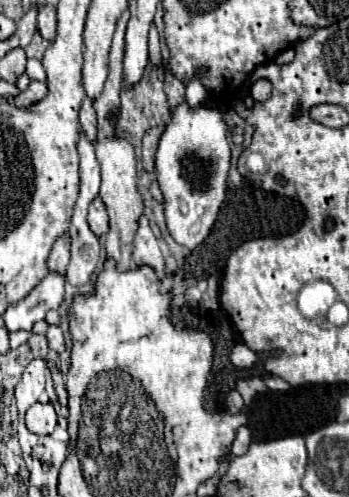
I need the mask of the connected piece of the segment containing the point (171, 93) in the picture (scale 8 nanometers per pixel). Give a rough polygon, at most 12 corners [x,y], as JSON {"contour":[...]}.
{"contour":[[166,72],[164,90],[176,108],[184,102],[186,86]]}

